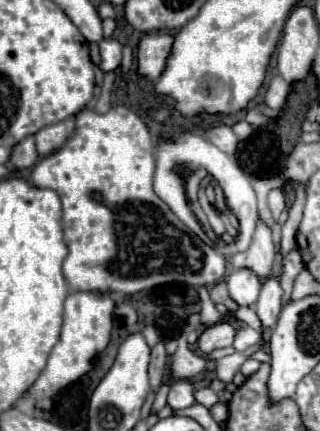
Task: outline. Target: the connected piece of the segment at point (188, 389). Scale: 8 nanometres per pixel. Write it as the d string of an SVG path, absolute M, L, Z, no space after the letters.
M181 380L181 382L177 382L177 384L171 386L169 396L167 396L167 404L169 404L173 410L185 410L185 408L189 408L193 402L195 402L195 398L193 398L193 384L191 384L191 382Z

